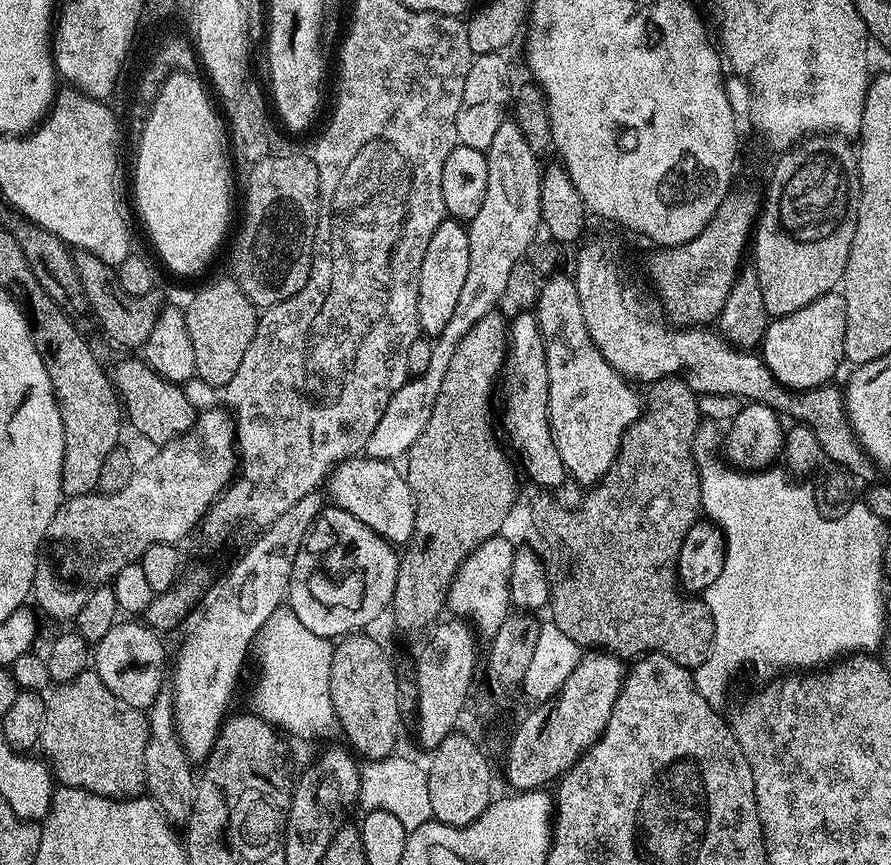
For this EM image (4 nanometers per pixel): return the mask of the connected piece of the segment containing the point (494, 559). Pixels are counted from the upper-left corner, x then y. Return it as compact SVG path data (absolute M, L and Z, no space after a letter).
M507 535L491 536L482 541L461 561L460 567L451 579L446 589L446 604L452 607L453 617L469 616L471 627L485 638L491 638L502 626L504 617L510 612L512 595L508 589L510 582L510 566L514 544L506 538Z

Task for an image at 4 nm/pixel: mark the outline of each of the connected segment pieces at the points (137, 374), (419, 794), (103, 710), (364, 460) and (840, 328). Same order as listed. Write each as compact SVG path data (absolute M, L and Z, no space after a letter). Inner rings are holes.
M143 359L118 361L116 369L111 369L110 379L116 387L116 395L120 398L127 423L129 420L146 439L153 440L153 445L159 446L177 439L196 420L197 409L192 408L190 402L186 402L183 387L163 380Z
M391 754L387 758L363 761L358 768L359 786L356 796L363 811L386 810L409 833L431 819L433 806L430 804L428 773L425 767L398 755Z
M95 670L78 674L65 684L56 684L52 693L47 693L44 702L44 725L38 745L53 777L65 788L86 790L90 794L105 796L111 800L130 800L145 791L144 755L148 741L148 718L141 709L126 706L122 698L114 698L106 690L106 682L98 678Z
M367 455L349 456L341 460L327 477L327 495L335 507L346 510L358 518L370 530L393 546L407 544L414 530L416 500L407 479L396 469L395 463L386 460L370 460ZM332 495L332 498L331 498Z
M833 290L822 298L811 300L794 314L775 317L764 335L762 359L785 388L821 388L833 379L831 376L842 365L845 338L846 302L839 291Z

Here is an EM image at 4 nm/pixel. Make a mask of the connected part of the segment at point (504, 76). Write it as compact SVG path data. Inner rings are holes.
M499 51L487 52L484 56L473 59L470 74L466 74L466 86L462 90L462 106L458 106L456 125L458 126L459 143L465 148L473 148L482 153L487 153L490 142L494 142L494 134L498 134L498 126L502 126L502 122L509 115L510 105L514 100L512 72L500 55Z

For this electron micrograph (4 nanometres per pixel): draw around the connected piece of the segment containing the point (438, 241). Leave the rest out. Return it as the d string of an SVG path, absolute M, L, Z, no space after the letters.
M445 218L438 226L438 230L434 230L430 246L426 246L426 258L422 258L422 270L418 278L418 322L425 337L435 338L442 330L446 330L446 322L450 322L450 318L454 315L454 306L458 306L458 294L462 290L462 282L466 282L466 270L470 270L467 227L459 220Z

